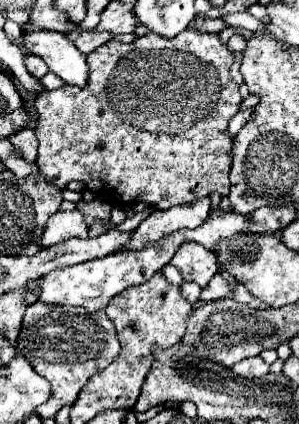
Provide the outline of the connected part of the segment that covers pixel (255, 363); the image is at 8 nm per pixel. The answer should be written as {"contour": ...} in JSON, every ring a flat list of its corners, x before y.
{"contour":[[255,356,255,358,237,362,235,368,231,368,231,372,235,372,237,376,245,376,245,378,259,378,269,372,269,364,265,364,259,356]]}

